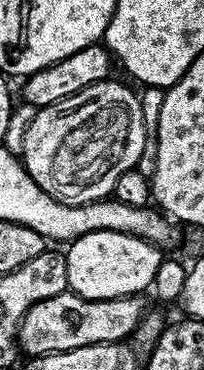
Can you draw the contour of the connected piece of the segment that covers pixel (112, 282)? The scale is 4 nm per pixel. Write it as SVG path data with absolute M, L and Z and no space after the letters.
M94 231L70 240L67 261L67 285L82 299L126 299L152 286L157 269L165 260L160 248L132 235L116 231Z

